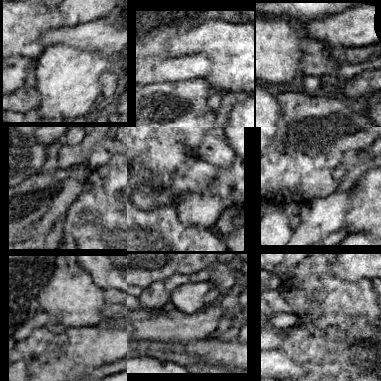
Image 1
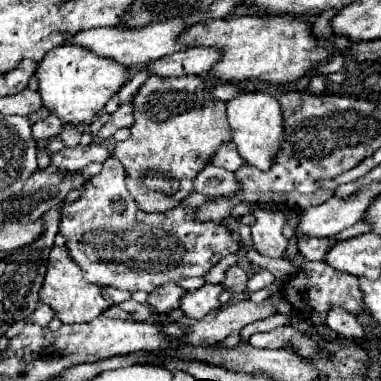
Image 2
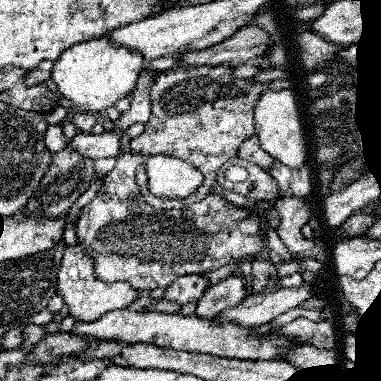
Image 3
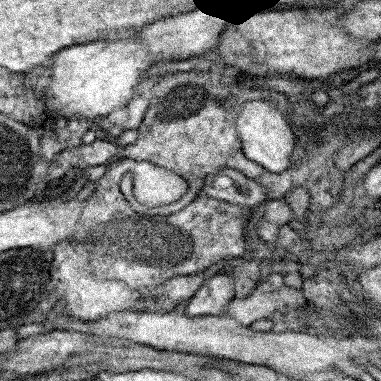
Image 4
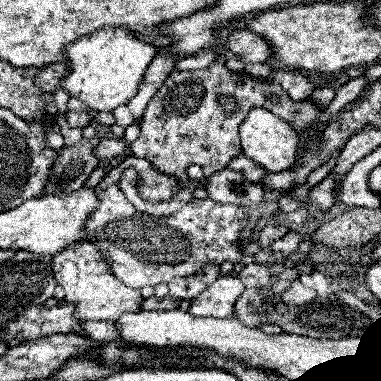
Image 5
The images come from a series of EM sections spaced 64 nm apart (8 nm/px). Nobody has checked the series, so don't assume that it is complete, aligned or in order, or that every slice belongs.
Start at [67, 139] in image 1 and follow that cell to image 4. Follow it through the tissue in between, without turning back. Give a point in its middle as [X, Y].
[78, 127]

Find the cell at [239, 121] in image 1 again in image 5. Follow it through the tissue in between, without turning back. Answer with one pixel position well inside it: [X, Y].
[267, 140]

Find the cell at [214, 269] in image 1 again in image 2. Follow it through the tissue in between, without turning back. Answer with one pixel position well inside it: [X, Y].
[236, 276]

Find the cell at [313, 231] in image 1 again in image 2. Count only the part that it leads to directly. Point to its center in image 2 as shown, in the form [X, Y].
[327, 220]

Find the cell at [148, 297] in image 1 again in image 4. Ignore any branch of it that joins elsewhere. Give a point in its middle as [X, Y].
[179, 289]

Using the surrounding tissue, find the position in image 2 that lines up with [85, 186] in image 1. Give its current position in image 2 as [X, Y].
[77, 192]

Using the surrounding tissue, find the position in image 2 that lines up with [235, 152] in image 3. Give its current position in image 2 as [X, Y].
[217, 161]

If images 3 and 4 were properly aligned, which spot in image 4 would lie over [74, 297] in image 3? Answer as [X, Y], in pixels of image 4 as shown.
[66, 294]

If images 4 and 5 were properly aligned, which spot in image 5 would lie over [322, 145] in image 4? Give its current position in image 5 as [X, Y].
[324, 144]

